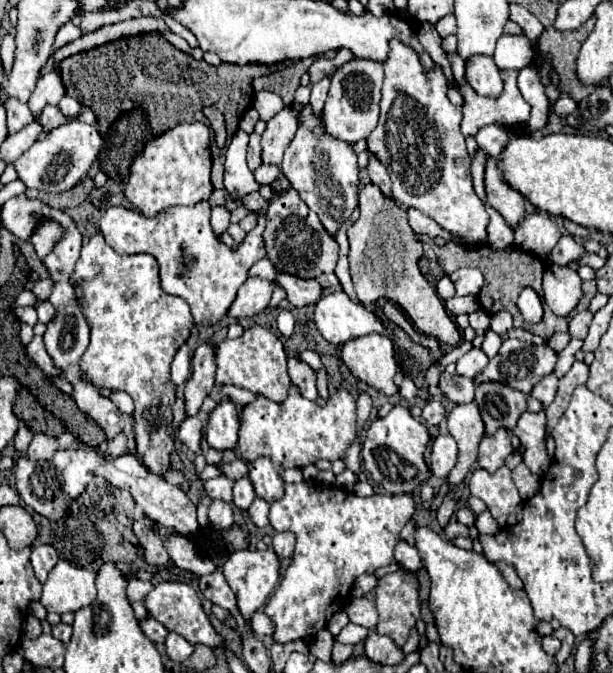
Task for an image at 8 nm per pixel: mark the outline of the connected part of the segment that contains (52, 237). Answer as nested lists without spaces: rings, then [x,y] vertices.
[[[44,221],[44,223],[38,227],[38,231],[30,237],[30,243],[34,245],[38,257],[44,259],[60,237],[62,237],[62,227],[60,227],[56,221]]]

